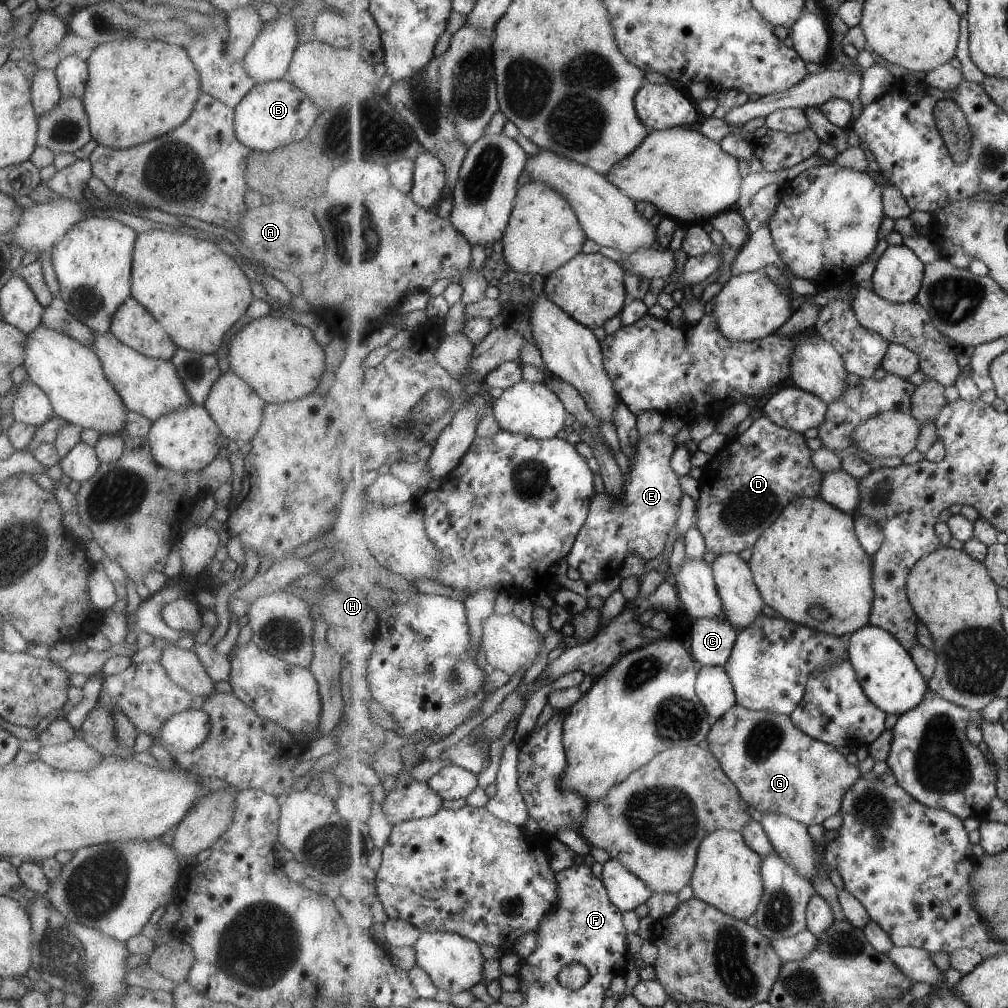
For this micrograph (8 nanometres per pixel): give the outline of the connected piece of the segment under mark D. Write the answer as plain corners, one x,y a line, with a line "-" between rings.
767,415
755,420
743,434
735,435
704,467
703,476
699,480
696,525
706,538
707,552
712,552
715,558
731,553
738,555
747,548
753,549
790,502
799,497
819,497
825,478
814,463
814,451
807,446
805,436
775,424

